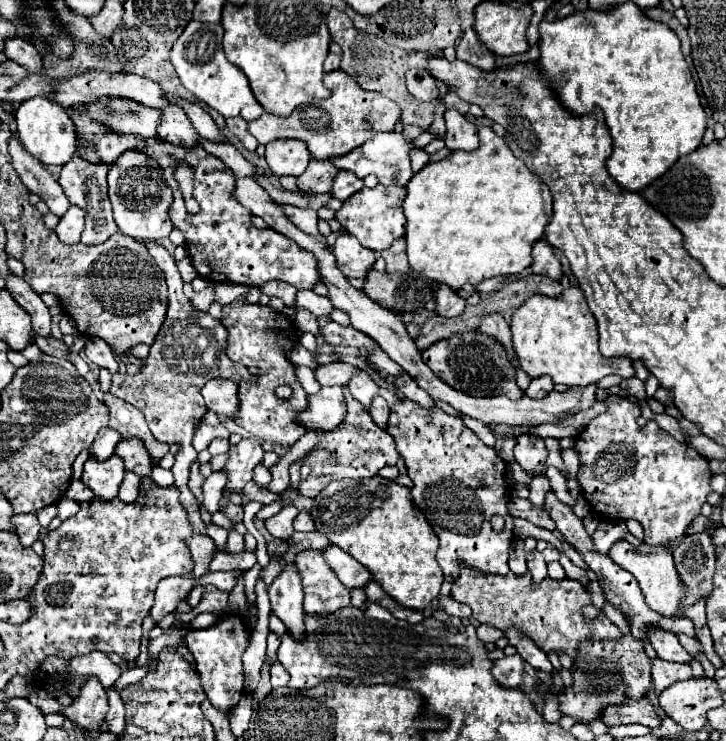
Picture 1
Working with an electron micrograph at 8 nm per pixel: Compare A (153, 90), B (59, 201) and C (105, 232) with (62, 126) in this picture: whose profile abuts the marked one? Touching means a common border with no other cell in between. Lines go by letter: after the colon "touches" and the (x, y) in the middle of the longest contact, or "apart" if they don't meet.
A: touches (60, 104)
B: touches (30, 153)
C: touches (69, 159)

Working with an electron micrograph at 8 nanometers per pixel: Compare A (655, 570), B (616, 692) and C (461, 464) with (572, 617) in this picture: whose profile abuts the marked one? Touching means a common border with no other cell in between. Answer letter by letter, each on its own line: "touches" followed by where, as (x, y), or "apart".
A: apart
B: touches (579, 643)
C: touches (477, 572)

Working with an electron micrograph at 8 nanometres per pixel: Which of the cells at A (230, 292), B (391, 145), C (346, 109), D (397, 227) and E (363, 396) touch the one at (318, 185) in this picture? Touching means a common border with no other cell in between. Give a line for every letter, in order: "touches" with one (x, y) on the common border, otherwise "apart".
A: apart
B: touches (332, 165)
C: touches (319, 159)
D: apart
E: apart

